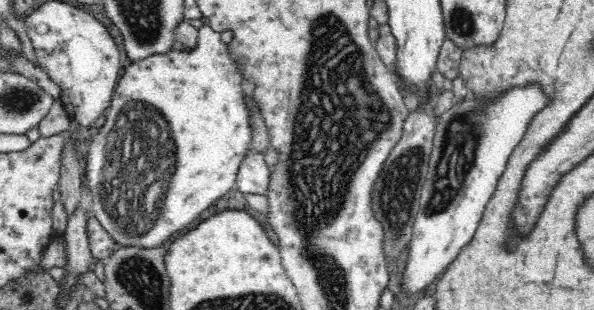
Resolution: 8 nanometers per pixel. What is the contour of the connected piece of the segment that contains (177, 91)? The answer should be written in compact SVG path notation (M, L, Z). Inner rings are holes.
M208 25L198 29L195 47L185 51L170 49L134 61L125 69L117 82L111 106L105 112L106 122L88 146L84 175L92 194L93 214L116 242L124 247L164 246L168 238L180 232L178 228L189 226L214 200L234 188L239 168L254 150L255 120L253 108L249 106L254 92L250 90L246 94L246 86L240 59L236 59L230 46Z

